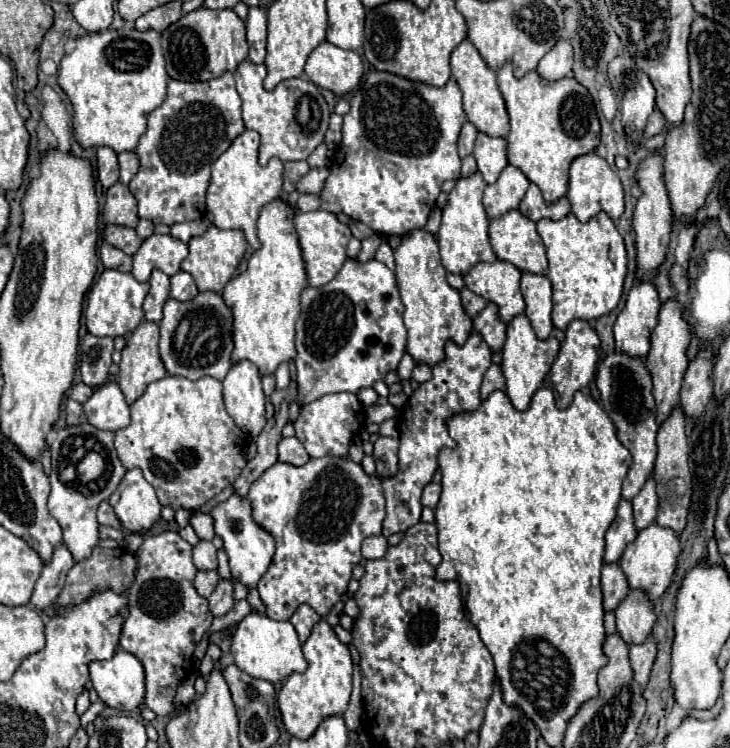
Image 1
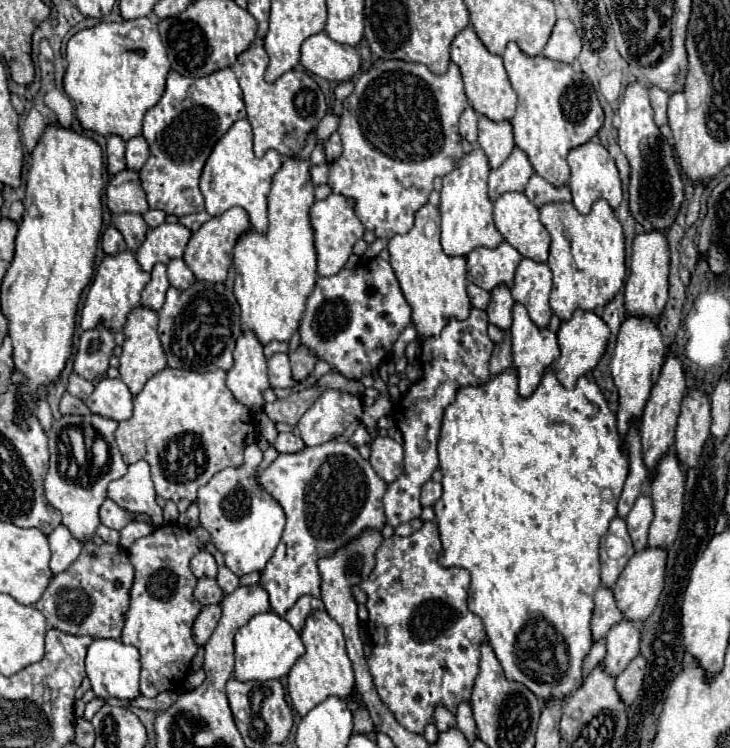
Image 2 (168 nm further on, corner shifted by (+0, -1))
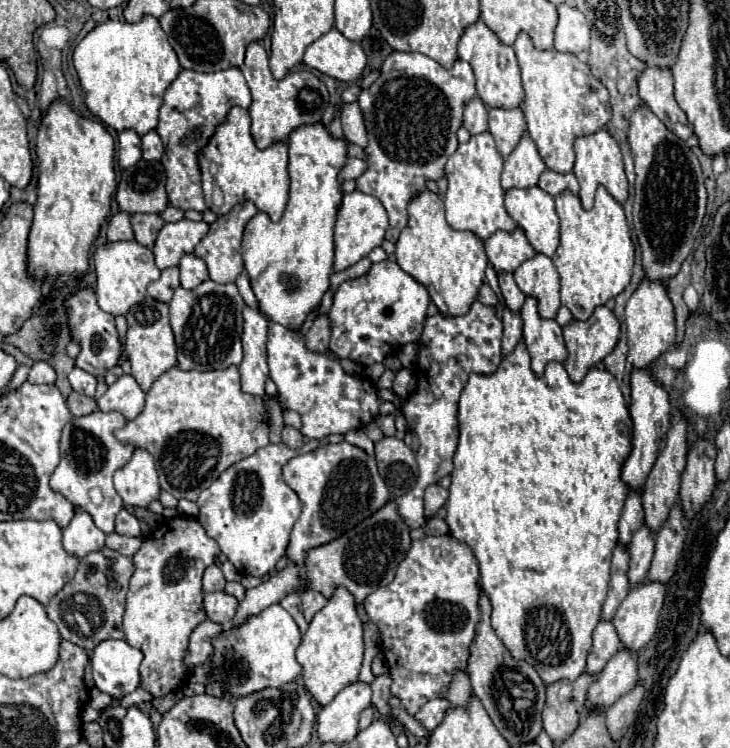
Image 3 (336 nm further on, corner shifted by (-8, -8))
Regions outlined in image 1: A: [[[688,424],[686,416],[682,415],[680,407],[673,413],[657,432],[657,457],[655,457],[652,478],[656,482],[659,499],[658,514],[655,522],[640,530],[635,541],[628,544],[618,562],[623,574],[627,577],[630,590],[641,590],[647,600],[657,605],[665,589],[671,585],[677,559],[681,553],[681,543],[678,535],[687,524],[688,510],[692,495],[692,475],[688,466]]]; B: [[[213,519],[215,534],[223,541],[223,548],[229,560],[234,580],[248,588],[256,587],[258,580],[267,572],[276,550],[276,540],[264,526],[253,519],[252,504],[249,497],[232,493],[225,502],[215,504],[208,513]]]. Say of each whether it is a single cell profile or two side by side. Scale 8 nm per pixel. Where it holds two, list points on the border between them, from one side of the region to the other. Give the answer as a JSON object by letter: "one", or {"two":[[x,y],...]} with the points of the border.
{"A":{"two":[[653,523],[669,527],[677,535]]},"B":"one"}

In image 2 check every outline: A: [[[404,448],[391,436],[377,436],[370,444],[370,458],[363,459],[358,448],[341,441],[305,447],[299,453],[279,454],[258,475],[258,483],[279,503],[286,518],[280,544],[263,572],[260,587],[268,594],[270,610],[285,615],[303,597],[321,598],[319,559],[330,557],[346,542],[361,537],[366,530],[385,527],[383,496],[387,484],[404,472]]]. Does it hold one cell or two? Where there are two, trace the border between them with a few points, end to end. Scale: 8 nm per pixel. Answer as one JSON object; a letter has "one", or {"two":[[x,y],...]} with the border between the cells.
{"A":{"two":[[368,460],[374,472],[386,484]]}}

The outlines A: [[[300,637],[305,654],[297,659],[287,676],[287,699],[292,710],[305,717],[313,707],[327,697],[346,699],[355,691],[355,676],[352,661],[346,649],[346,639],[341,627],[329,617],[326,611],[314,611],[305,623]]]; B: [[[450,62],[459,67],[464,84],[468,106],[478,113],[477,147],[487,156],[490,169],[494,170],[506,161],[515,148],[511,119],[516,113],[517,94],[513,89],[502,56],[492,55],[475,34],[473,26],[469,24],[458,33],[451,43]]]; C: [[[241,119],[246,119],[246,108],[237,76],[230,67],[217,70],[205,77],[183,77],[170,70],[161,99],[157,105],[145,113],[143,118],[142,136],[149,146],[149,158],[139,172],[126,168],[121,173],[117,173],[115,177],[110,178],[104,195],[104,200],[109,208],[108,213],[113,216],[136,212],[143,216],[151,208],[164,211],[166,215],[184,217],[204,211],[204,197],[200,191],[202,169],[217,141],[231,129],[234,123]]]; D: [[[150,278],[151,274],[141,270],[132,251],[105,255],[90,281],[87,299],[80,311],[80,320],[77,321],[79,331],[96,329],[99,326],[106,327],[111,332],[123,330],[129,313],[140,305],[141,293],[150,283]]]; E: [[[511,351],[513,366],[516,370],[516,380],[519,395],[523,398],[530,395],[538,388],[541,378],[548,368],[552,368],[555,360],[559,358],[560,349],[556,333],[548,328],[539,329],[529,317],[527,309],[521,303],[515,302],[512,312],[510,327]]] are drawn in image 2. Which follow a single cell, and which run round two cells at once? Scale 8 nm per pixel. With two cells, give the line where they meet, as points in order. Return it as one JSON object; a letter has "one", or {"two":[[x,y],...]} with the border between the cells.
{"A":"one","B":{"two":[[480,116],[484,115],[494,121],[510,121]]},"C":{"two":[[138,172],[140,187],[149,207]]},"D":"one","E":"one"}

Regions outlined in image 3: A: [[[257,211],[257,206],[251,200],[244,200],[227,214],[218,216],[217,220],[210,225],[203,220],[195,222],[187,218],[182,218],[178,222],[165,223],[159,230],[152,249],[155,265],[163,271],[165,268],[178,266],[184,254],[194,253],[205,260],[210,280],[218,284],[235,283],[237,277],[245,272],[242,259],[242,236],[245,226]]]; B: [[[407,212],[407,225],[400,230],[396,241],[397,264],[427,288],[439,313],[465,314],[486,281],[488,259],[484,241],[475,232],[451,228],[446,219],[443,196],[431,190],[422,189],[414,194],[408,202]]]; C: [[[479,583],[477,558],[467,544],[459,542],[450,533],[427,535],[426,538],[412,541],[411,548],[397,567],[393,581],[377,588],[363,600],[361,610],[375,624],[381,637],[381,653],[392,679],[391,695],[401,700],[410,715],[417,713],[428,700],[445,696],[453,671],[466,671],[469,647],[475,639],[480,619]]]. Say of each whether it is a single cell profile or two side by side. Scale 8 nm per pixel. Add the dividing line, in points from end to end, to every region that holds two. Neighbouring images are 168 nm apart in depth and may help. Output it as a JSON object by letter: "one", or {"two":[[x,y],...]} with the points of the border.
{"A":{"two":[[210,225],[193,249],[194,252]]},"B":"one","C":"one"}

